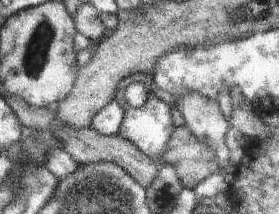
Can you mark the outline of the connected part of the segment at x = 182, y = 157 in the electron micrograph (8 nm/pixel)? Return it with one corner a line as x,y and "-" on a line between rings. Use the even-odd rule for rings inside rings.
186,125
175,127
172,131
168,149
159,164
162,162
174,165
182,187
192,190
220,169
214,149
198,141

